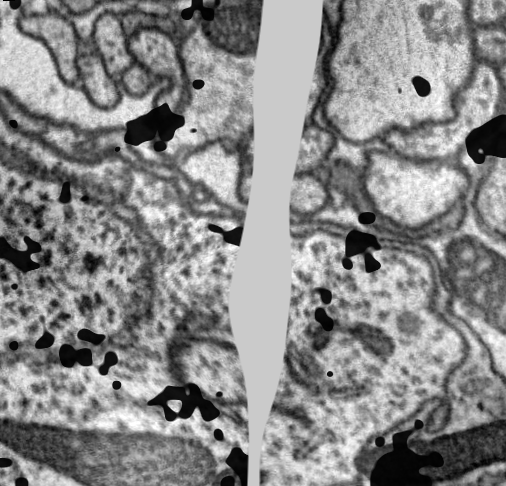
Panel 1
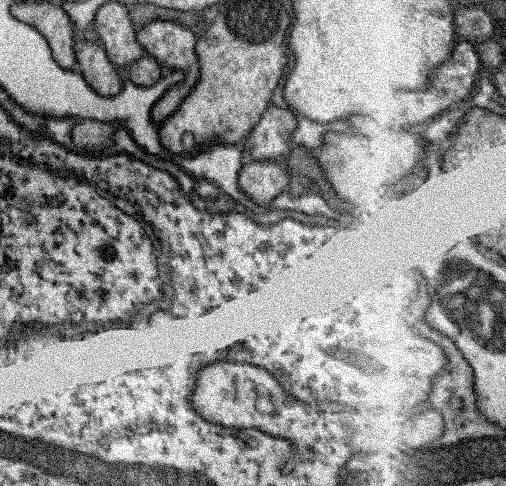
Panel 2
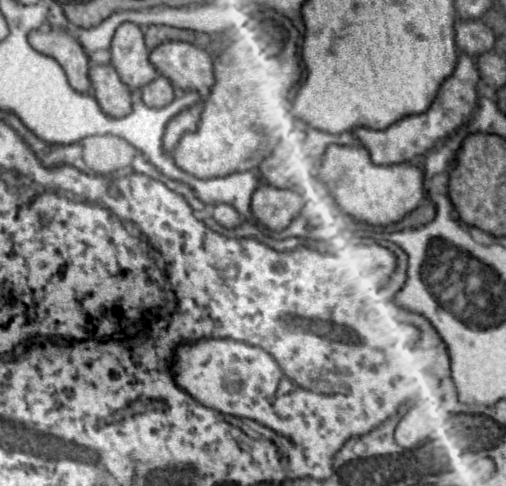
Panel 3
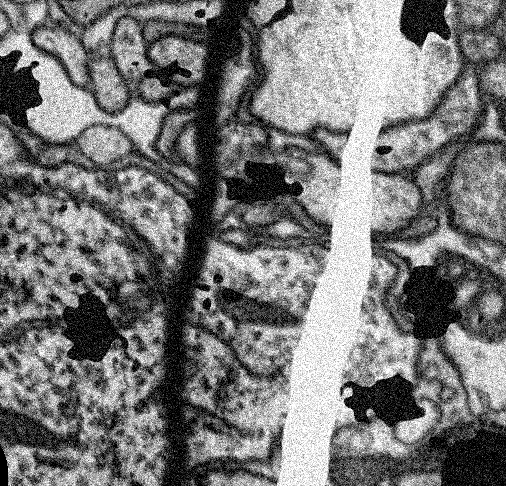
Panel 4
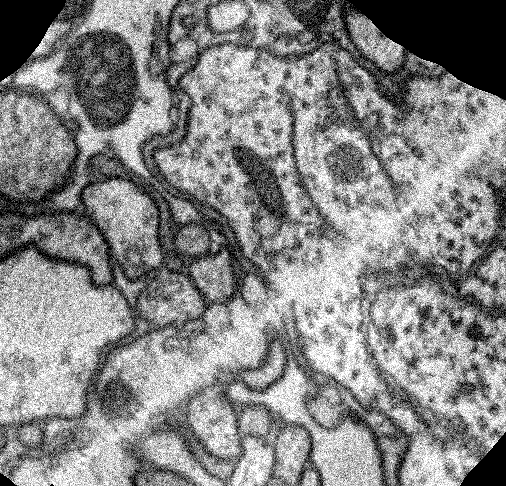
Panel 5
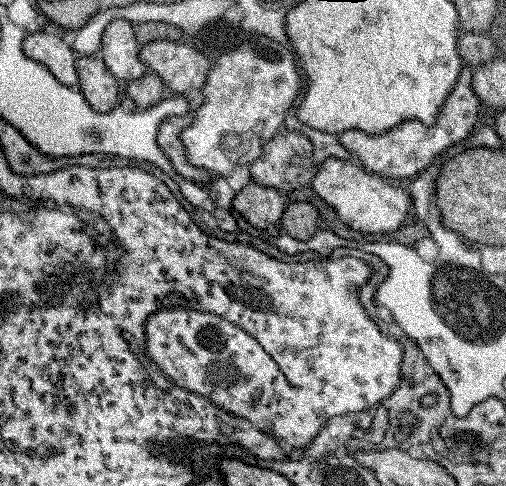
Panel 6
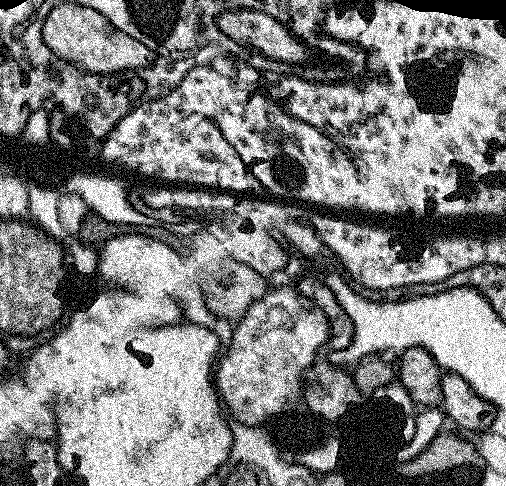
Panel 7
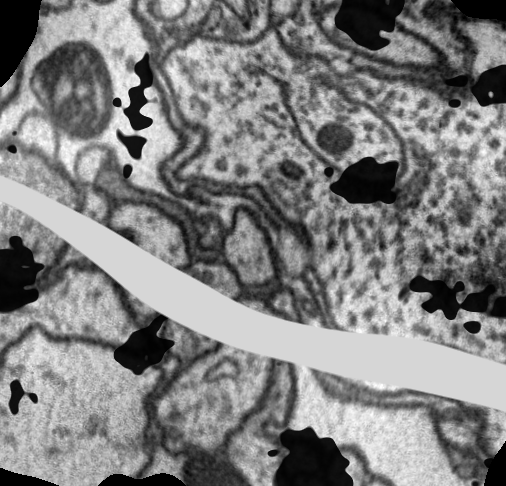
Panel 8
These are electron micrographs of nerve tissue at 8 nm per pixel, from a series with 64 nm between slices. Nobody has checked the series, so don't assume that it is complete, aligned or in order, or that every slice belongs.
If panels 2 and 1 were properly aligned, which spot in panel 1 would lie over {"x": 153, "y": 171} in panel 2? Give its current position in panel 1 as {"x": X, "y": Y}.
{"x": 148, "y": 180}

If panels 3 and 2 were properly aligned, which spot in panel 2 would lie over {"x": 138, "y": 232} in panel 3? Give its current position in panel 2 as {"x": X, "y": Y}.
{"x": 123, "y": 214}

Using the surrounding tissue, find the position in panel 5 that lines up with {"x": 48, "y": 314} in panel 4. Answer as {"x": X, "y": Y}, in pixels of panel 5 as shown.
{"x": 470, "y": 300}

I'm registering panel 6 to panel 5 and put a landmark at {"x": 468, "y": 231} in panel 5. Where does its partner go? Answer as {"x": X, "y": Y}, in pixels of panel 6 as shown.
{"x": 89, "y": 368}

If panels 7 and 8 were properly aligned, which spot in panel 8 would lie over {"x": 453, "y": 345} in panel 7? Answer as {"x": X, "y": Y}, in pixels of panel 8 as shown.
{"x": 383, "y": 457}

